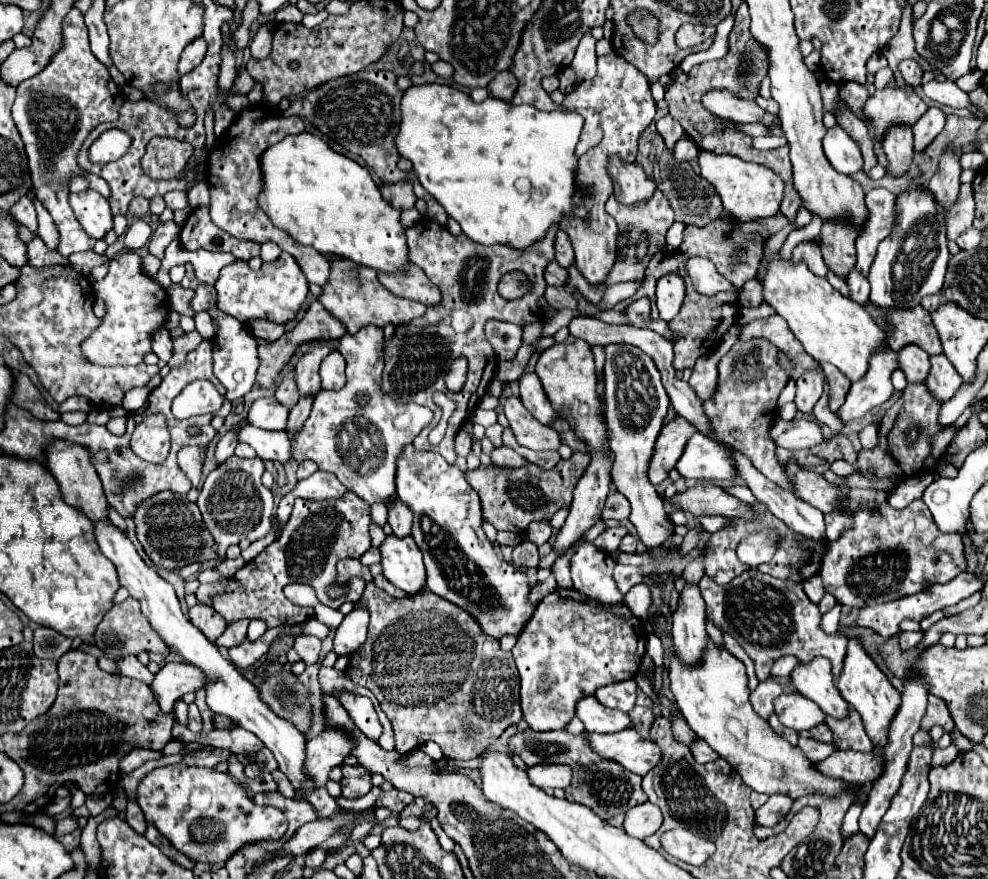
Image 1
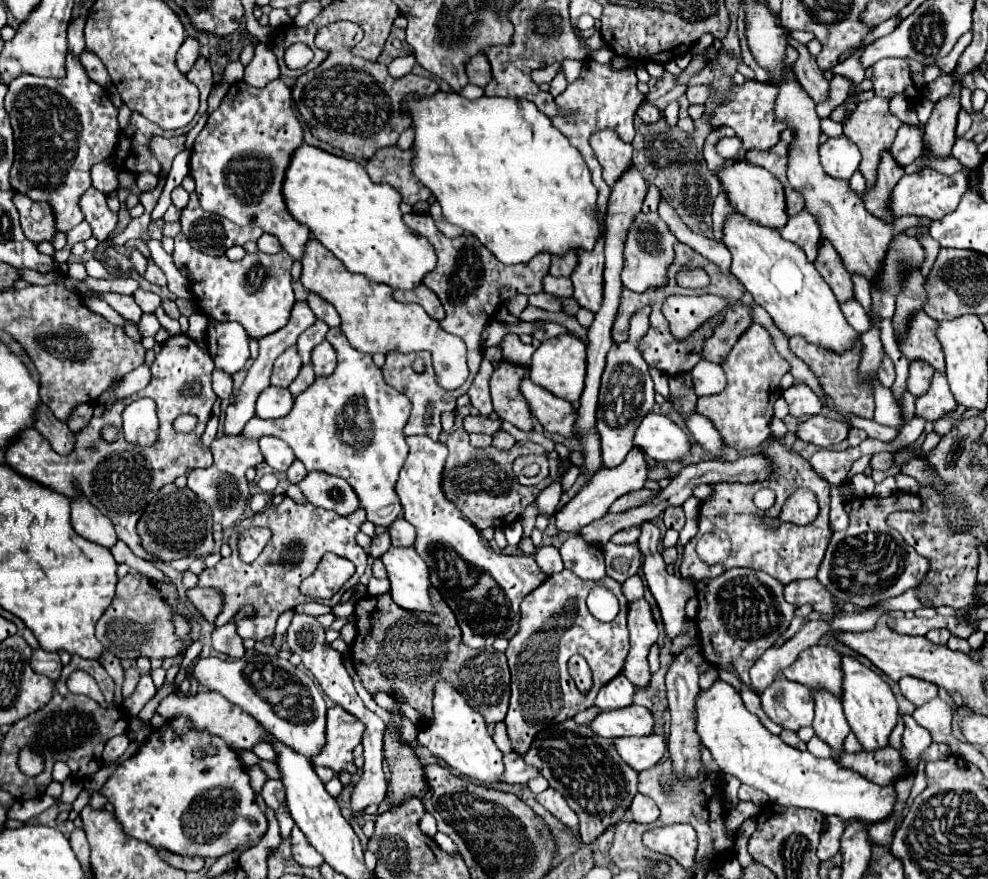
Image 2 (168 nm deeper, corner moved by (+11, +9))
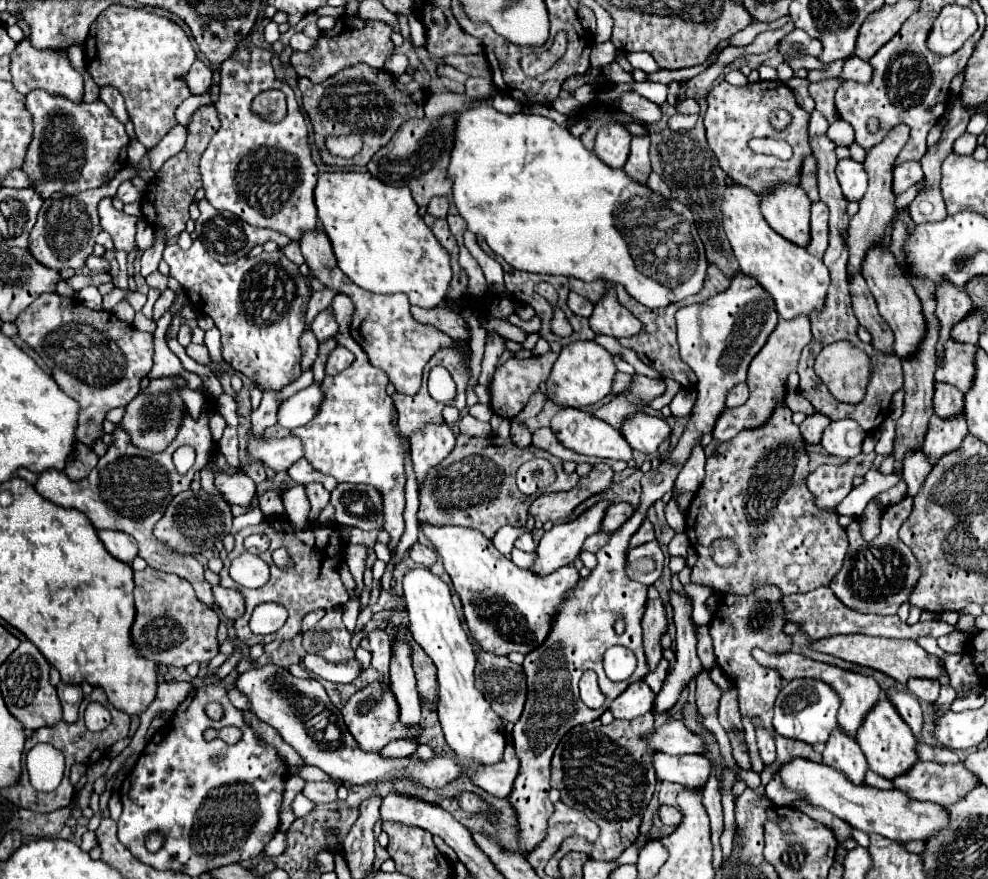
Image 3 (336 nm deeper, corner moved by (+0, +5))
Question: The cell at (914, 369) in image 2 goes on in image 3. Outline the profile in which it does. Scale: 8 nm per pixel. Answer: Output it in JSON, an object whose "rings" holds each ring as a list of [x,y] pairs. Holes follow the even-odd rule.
{"rings":[[[936,383],[934,391],[934,413],[940,419],[950,419],[964,413],[964,393],[952,389],[952,385]]]}

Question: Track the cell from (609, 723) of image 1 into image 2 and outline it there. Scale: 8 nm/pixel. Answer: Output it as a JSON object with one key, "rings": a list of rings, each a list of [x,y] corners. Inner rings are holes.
{"rings":[[[629,705],[623,709],[601,711],[589,727],[601,737],[623,737],[623,735],[649,735],[653,733],[653,717],[649,709]]]}

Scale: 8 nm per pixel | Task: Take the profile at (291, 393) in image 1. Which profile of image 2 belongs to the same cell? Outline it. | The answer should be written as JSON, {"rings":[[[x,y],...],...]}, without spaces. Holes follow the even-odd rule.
{"rings":[[[289,347],[281,353],[273,365],[271,385],[273,387],[289,387],[301,369],[301,357],[297,357],[297,349]]]}

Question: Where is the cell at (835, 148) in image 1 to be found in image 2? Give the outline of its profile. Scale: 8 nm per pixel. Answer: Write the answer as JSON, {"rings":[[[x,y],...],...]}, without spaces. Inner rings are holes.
{"rings":[[[845,135],[829,137],[819,147],[819,155],[825,173],[837,179],[851,179],[861,161],[857,145],[853,145],[853,141],[849,141]]]}

